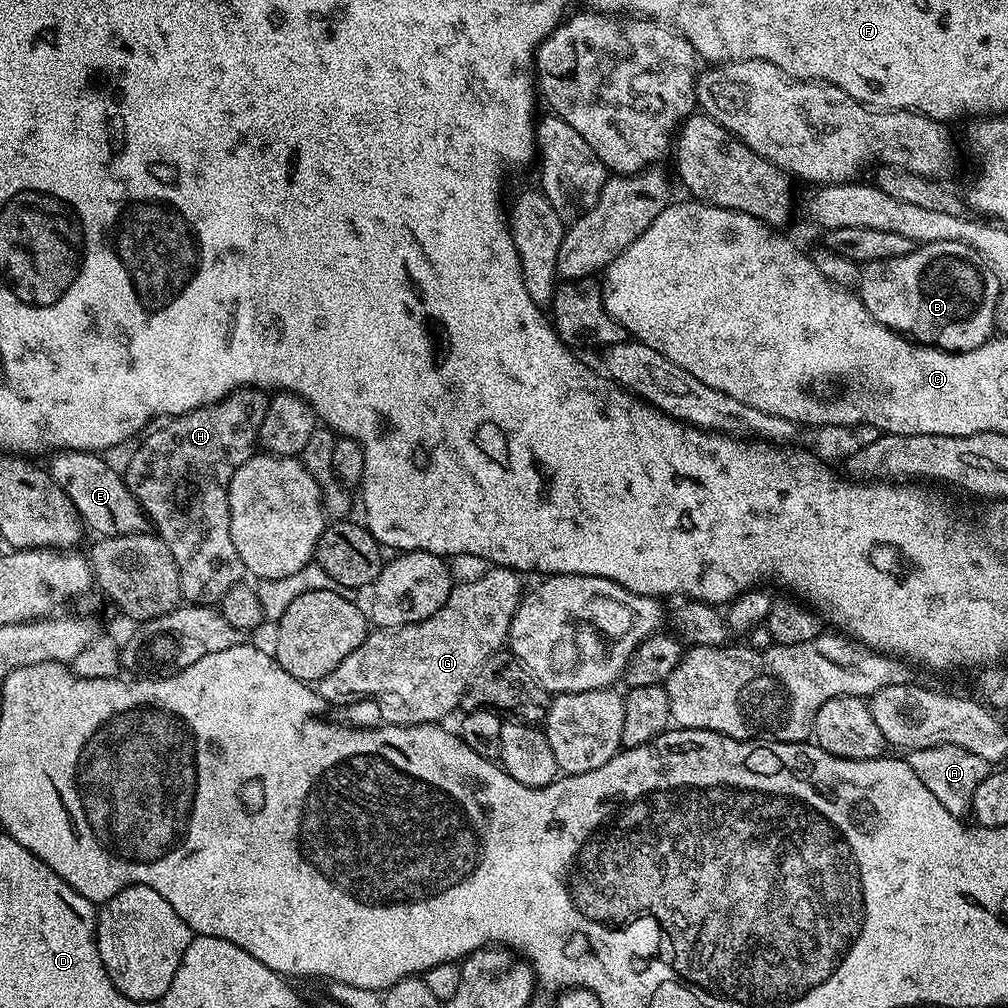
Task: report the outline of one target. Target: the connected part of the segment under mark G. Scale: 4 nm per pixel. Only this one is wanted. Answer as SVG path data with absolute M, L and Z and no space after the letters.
M495 566L487 569L481 576L476 576L473 580L468 580L465 584L457 583L453 587L450 598L446 598L446 602L442 606L442 610L438 610L434 614L430 614L430 618L426 618L417 624L407 624L401 628L389 628L387 630L372 630L362 642L362 646L358 650L350 650L350 654L346 654L346 658L342 658L342 662L338 662L338 666L334 666L334 670L330 670L328 676L324 676L318 681L318 691L322 699L329 705L340 704L343 700L373 700L376 708L380 711L380 720L385 724L435 724L443 721L443 716L448 716L457 707L461 707L464 694L468 690L468 685L472 682L478 669L505 647L508 639L508 631L510 630L510 622L516 613L516 607L519 606L522 599L522 591L520 592L521 577L513 572L511 568L498 568Z

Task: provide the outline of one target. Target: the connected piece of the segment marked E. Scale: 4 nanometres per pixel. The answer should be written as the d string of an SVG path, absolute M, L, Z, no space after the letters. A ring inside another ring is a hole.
M60 450L51 457L50 474L66 494L80 514L80 519L103 536L147 532L150 528L148 515L136 501L136 495L126 486L123 475L116 472L104 461L103 455L95 452L69 452ZM56 456L56 457L55 457Z

